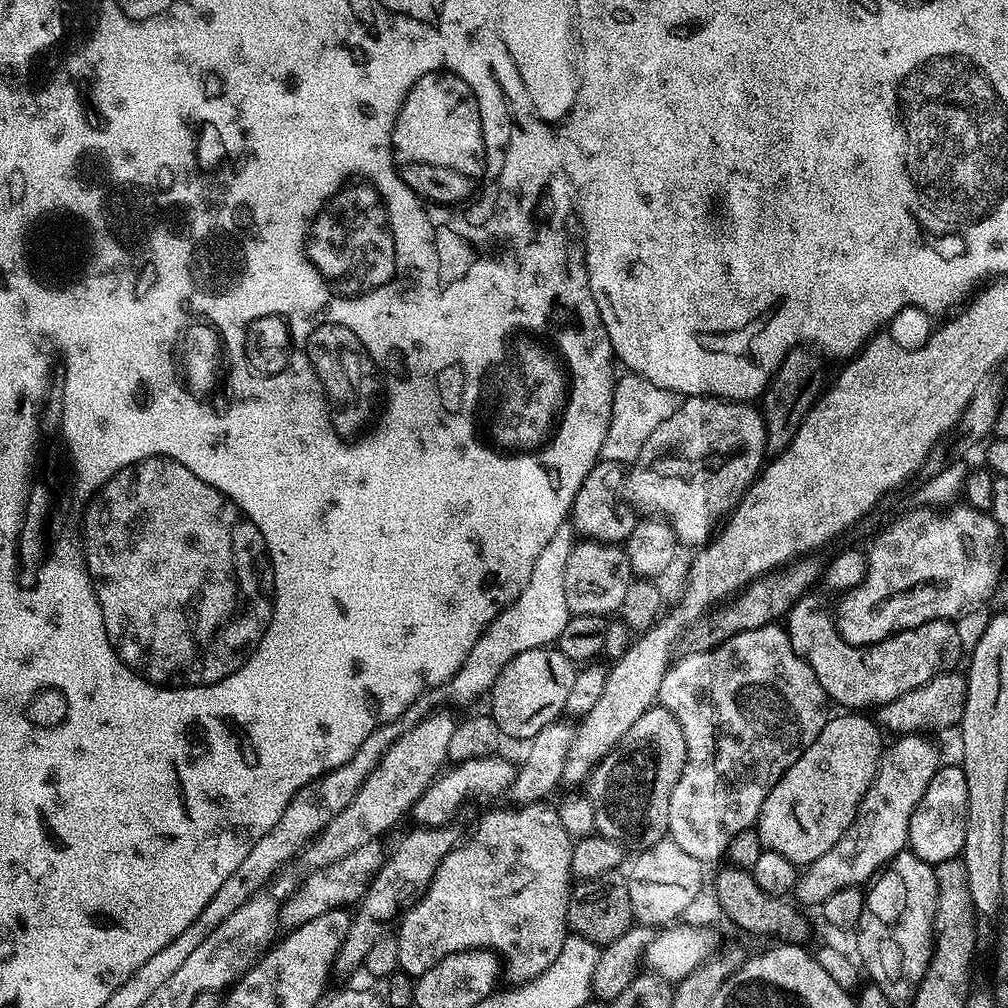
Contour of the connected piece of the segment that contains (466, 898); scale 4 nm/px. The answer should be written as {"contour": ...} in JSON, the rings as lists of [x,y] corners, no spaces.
{"contour":[[[524,802],[519,806],[512,807],[516,808],[496,808],[493,812],[486,813],[477,822],[476,829],[465,838],[464,844],[457,843],[445,854],[426,891],[420,895],[420,899],[411,908],[403,913],[402,919],[394,932],[398,942],[399,971],[407,972],[409,976],[417,978],[424,971],[430,970],[432,966],[446,958],[447,955],[458,951],[470,951],[471,948],[487,949],[489,952],[495,953],[502,961],[503,975],[508,975],[513,980],[512,984],[519,986],[538,978],[538,974],[546,971],[550,966],[550,962],[554,962],[554,958],[558,958],[558,954],[562,954],[562,946],[570,934],[568,895],[574,887],[572,874],[572,845],[574,838],[570,834],[566,834],[565,828],[562,827],[562,821],[558,819],[555,807],[551,803],[548,805],[548,802]]]}

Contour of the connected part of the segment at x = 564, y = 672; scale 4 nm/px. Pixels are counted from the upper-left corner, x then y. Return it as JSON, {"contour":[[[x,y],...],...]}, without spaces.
{"contour":[[[545,646],[520,652],[498,674],[490,699],[492,721],[500,727],[501,733],[512,740],[531,741],[533,736],[555,720],[561,719],[566,697],[574,687],[577,665],[555,646]]]}

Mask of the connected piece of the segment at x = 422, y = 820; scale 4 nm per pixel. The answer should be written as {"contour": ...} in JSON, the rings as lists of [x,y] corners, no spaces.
{"contour":[[[503,755],[487,756],[481,760],[467,760],[461,764],[452,764],[440,773],[418,798],[418,802],[410,809],[410,816],[417,820],[416,824],[425,828],[443,828],[447,820],[463,806],[467,800],[476,800],[481,796],[488,800],[491,796],[500,796],[509,791],[516,777],[517,765],[503,760]]]}

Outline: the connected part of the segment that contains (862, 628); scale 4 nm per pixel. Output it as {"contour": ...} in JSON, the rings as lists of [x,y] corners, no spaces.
{"contour":[[[967,506],[953,507],[943,520],[939,520],[934,516],[933,511],[930,510],[914,510],[909,516],[904,516],[901,520],[896,520],[884,533],[880,536],[880,541],[873,546],[872,552],[867,553],[868,557],[868,572],[864,575],[864,581],[851,589],[847,593],[848,596],[840,604],[840,609],[837,607],[834,612],[834,619],[836,628],[840,631],[841,638],[848,644],[855,644],[857,646],[867,646],[870,644],[877,644],[890,636],[895,636],[897,632],[905,632],[907,628],[917,628],[931,620],[947,620],[951,621],[952,616],[959,614],[963,608],[968,608],[971,604],[976,604],[979,600],[988,600],[996,592],[996,583],[1000,580],[1000,564],[996,561],[996,555],[1000,552],[1000,535],[1002,529],[999,524],[994,522],[994,518],[986,512],[979,512],[976,508],[969,508]]]}

